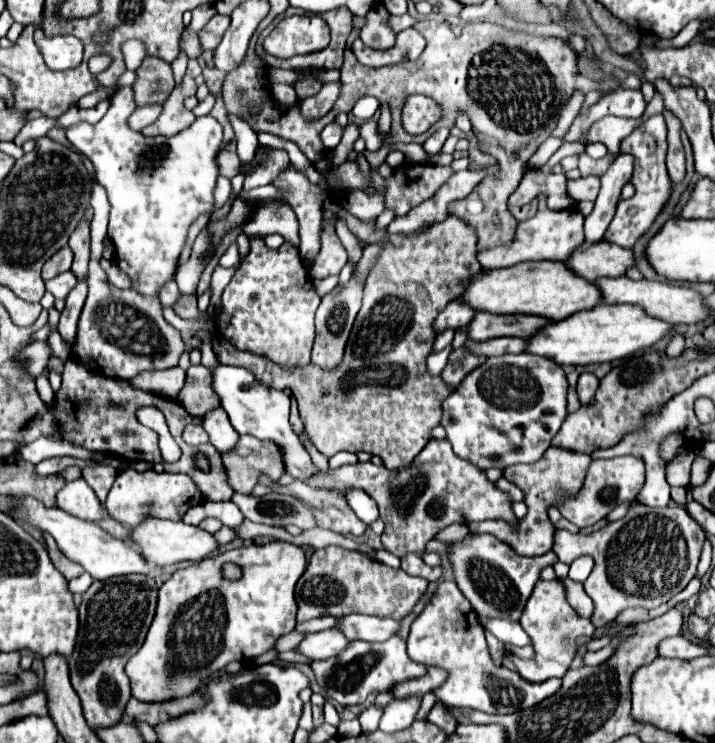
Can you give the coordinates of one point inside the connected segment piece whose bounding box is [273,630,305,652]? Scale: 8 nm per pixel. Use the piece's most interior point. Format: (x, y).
(289, 641)

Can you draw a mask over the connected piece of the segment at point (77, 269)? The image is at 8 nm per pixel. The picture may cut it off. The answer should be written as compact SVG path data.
M89 208L83 216L83 220L79 222L79 226L75 228L73 236L69 238L69 246L75 254L73 266L71 270L75 272L77 278L85 278L87 276L87 264L89 264L89 224L93 220L93 210Z

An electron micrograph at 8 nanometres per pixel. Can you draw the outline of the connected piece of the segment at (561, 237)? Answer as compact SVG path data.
M541 204L533 218L517 224L517 232L509 246L481 250L477 254L479 256L477 260L483 264L483 268L505 268L505 266L517 264L517 262L525 262L525 260L535 260L535 262L539 262L539 260L557 262L559 260L559 262L563 262L581 244L583 244L583 216L575 208L553 212L545 204Z

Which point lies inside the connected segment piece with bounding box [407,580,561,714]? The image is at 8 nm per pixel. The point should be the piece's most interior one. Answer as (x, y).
(446, 634)

